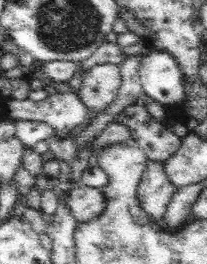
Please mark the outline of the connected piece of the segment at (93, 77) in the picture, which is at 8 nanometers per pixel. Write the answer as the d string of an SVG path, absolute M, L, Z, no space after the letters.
M111 63L99 64L86 69L82 73L81 85L75 92L76 96L84 103L87 112L99 114L103 109L106 109L113 103L121 84L122 75L120 74L119 66Z

